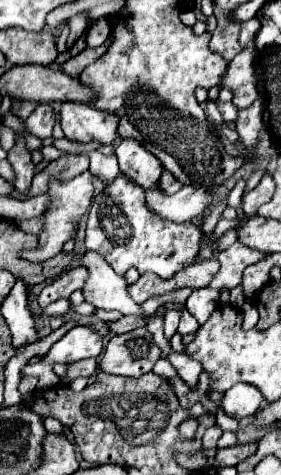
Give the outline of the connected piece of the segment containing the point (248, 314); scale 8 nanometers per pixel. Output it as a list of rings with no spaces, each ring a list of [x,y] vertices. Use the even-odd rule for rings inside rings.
[[[245,303],[243,307],[241,307],[241,311],[243,311],[243,323],[241,323],[241,327],[247,331],[247,329],[251,329],[251,327],[255,327],[257,325],[257,309],[251,305],[251,303]]]

